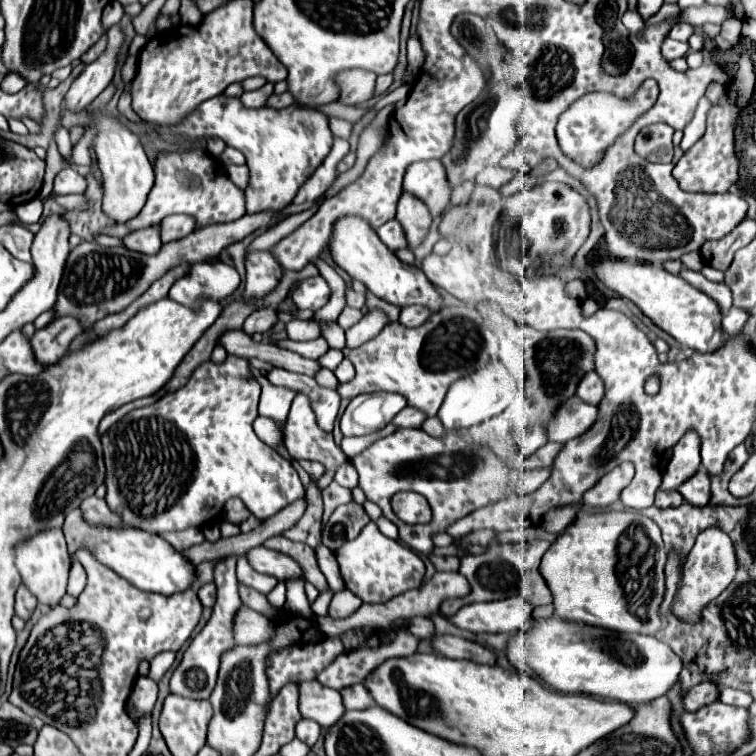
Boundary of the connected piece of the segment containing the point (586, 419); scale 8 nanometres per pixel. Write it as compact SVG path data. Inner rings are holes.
M577 396L569 398L567 402L559 404L555 414L545 422L547 440L563 444L571 438L577 438L591 428L591 422L595 422L595 414L595 406L583 402Z

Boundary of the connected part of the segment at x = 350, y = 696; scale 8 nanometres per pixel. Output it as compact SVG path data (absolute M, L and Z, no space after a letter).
M355 684L355 686L343 688L341 694L343 694L343 704L347 706L347 710L367 710L375 704L375 700L371 698L365 684Z

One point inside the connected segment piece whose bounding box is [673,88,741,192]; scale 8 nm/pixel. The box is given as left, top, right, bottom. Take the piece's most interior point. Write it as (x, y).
(711, 165)

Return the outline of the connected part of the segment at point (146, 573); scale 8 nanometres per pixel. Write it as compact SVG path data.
M71 510L65 518L63 524L63 534L69 546L69 552L73 554L79 546L91 546L95 550L95 556L99 562L109 566L113 572L129 580L133 586L147 590L147 592L157 592L157 594L177 594L185 592L193 586L195 582L195 564L187 560L179 550L175 550L171 544L167 544L161 536L135 530L135 528L109 528L109 526L91 526L79 518L79 510Z

